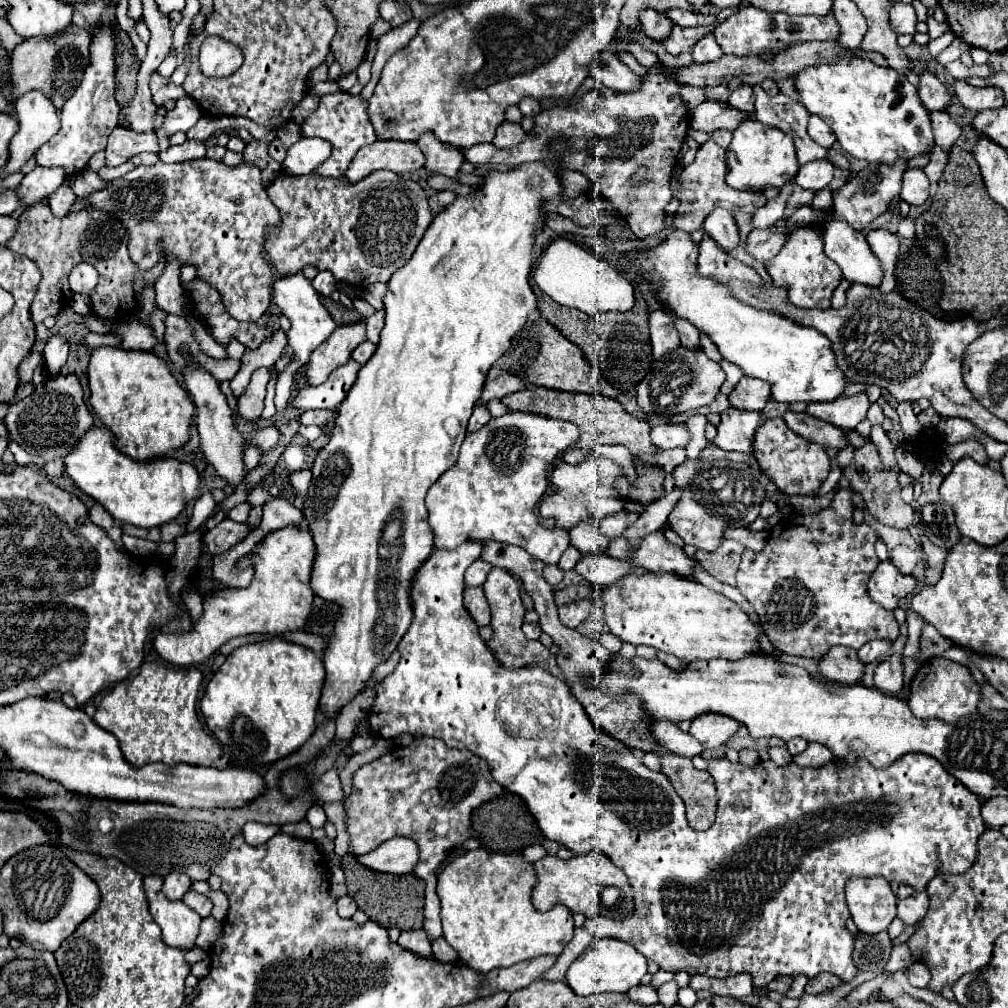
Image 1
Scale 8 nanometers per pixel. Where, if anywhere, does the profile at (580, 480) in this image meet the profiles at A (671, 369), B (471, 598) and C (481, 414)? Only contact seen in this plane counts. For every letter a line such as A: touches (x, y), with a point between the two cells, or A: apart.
A: apart
B: apart
C: apart

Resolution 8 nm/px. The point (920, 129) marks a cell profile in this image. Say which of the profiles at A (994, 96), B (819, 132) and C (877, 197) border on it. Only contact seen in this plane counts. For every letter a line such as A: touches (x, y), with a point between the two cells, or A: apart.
A: apart
B: touches (827, 122)
C: touches (887, 164)

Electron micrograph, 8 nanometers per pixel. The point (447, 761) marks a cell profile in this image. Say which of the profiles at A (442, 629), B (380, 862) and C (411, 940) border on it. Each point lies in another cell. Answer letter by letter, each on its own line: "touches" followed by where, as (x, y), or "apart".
A: touches (468, 751)
B: touches (391, 839)
C: touches (427, 933)

